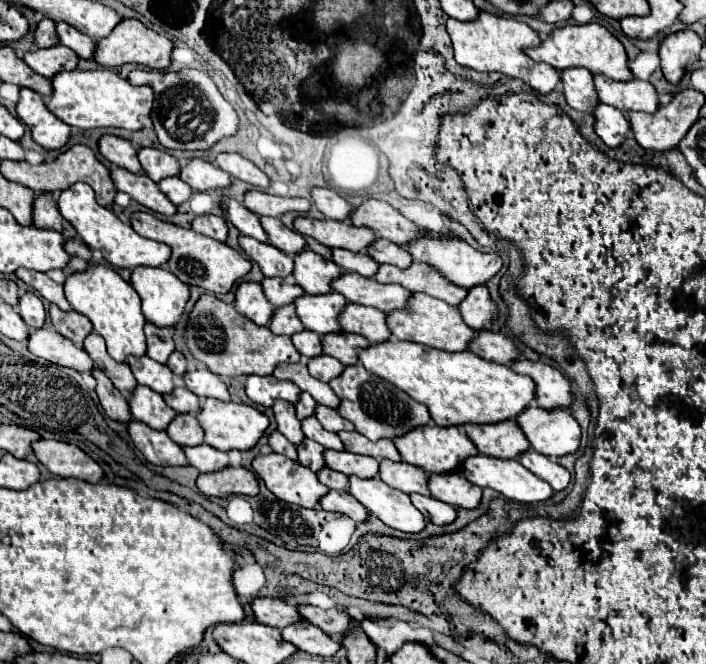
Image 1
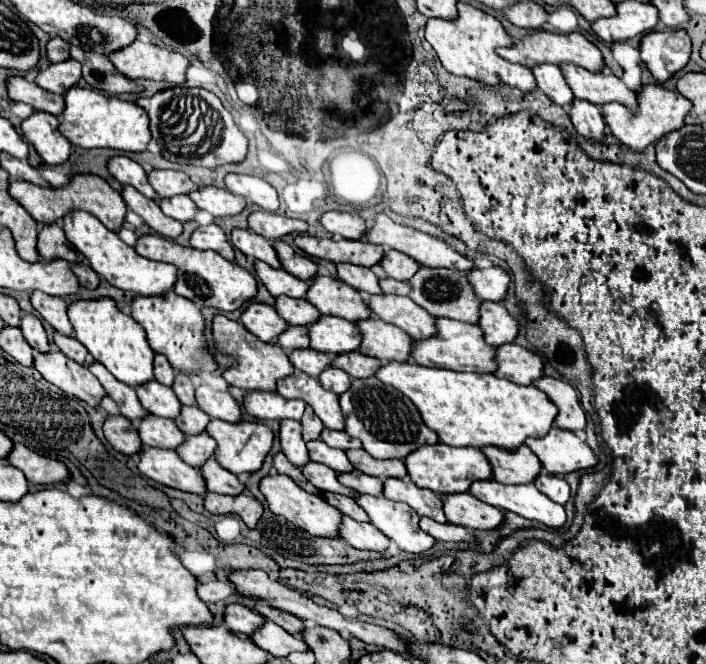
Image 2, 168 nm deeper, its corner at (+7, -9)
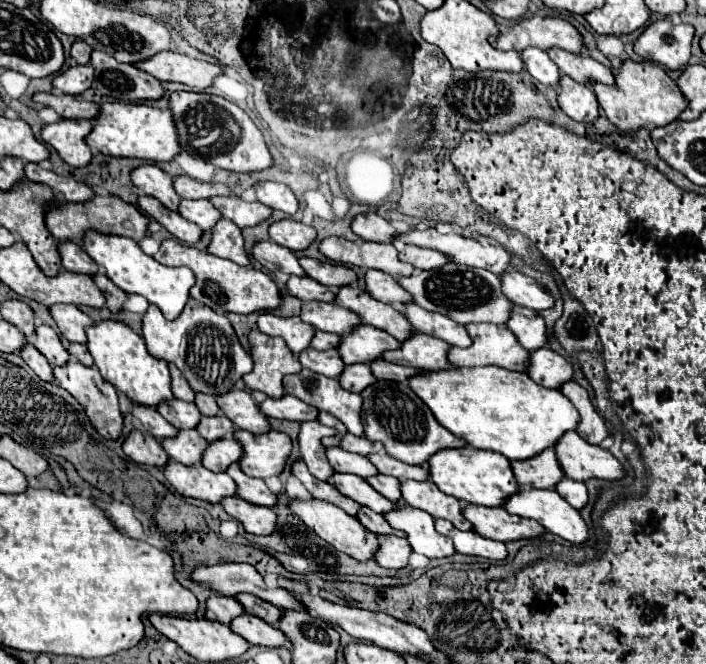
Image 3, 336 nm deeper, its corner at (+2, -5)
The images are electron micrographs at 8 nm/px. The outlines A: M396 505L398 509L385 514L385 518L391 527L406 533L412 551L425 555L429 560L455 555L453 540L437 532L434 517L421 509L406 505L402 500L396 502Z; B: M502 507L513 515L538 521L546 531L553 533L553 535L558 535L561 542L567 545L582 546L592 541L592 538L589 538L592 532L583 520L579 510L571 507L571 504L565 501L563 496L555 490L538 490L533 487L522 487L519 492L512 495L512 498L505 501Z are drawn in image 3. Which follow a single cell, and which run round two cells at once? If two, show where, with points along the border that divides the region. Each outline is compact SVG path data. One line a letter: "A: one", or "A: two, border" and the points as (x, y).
A: one
B: one

